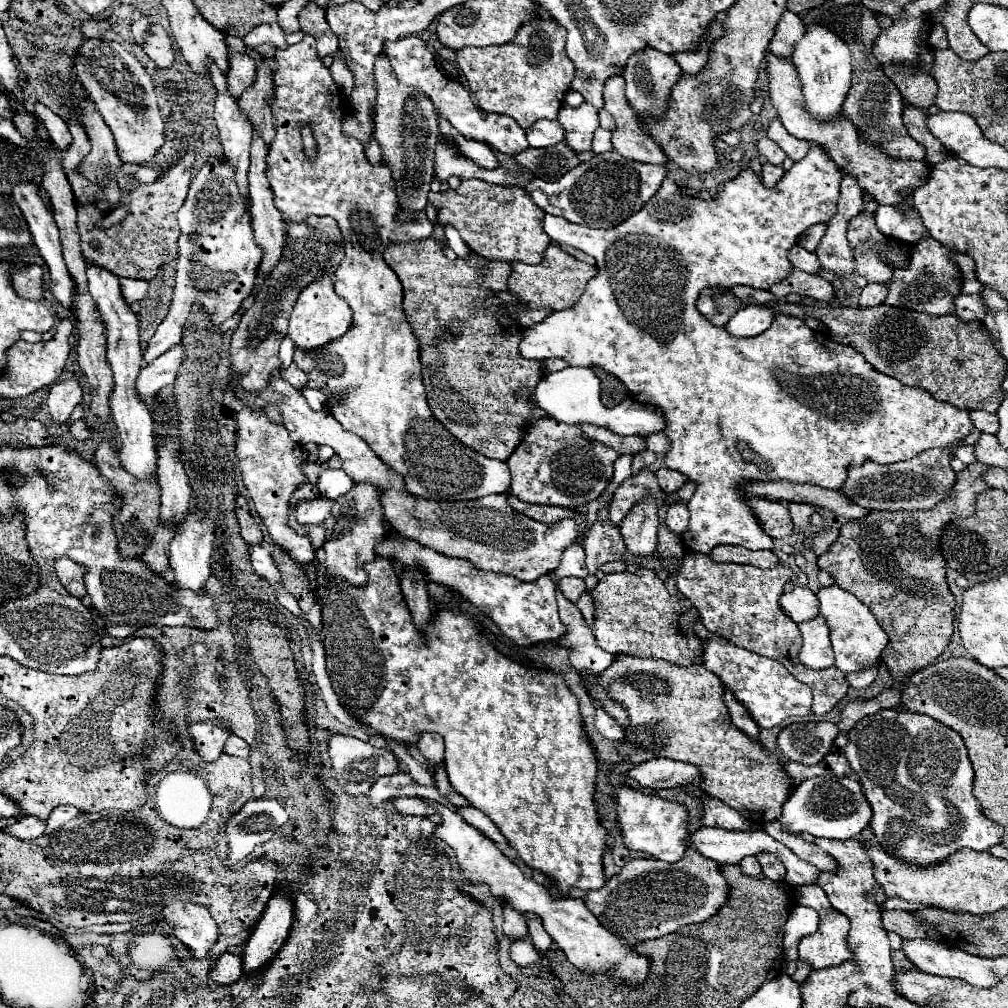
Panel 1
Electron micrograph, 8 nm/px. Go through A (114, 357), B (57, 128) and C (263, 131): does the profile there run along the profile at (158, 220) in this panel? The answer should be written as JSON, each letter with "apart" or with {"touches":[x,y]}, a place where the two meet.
{"A":{"touches":[105,269]},"B":{"touches":[71,137]},"C":"apart"}

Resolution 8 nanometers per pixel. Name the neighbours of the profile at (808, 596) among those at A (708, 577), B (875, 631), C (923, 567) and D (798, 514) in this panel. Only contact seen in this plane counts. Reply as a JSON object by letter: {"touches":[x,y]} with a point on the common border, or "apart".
{"A":{"touches":[784,612]},"B":{"touches":[819,603]},"C":"apart","D":"apart"}

